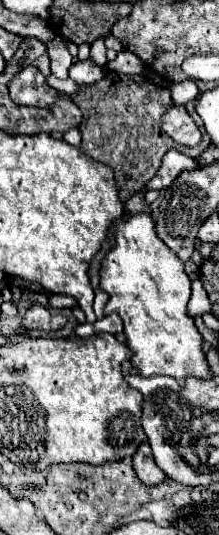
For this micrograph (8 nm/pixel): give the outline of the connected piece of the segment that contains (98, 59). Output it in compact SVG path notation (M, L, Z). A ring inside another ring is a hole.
M98 39L98 41L92 43L92 49L90 49L90 61L94 61L96 65L106 65L106 63L108 63L104 39Z

